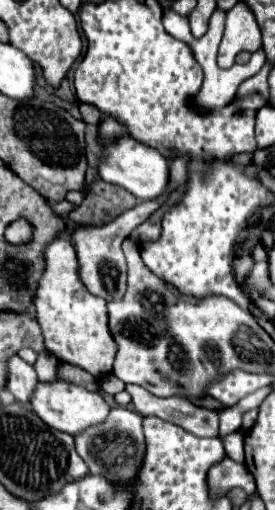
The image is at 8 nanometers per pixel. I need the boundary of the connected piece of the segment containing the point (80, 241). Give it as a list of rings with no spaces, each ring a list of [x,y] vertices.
[[[176,158],[170,162],[170,182],[168,182],[168,192],[164,192],[164,196],[160,196],[160,200],[144,200],[138,202],[134,208],[126,210],[122,216],[118,216],[116,220],[112,220],[112,224],[102,224],[102,226],[86,226],[80,224],[72,230],[72,244],[76,248],[76,256],[78,256],[78,274],[82,284],[88,288],[90,294],[104,298],[106,302],[110,300],[120,300],[126,292],[126,260],[122,254],[122,240],[130,236],[130,232],[134,228],[138,228],[144,220],[148,220],[170,196],[170,192],[174,192],[176,188],[180,190],[186,184],[186,164],[188,160],[184,158]]]

